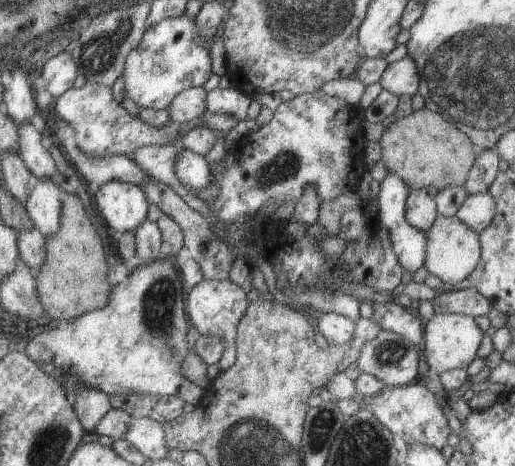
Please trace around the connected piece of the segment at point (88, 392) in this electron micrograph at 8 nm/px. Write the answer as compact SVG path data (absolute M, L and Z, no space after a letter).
M77 383L67 393L67 397L71 399L72 408L83 431L95 433L95 425L111 409L109 396L103 391L95 391L91 387Z

